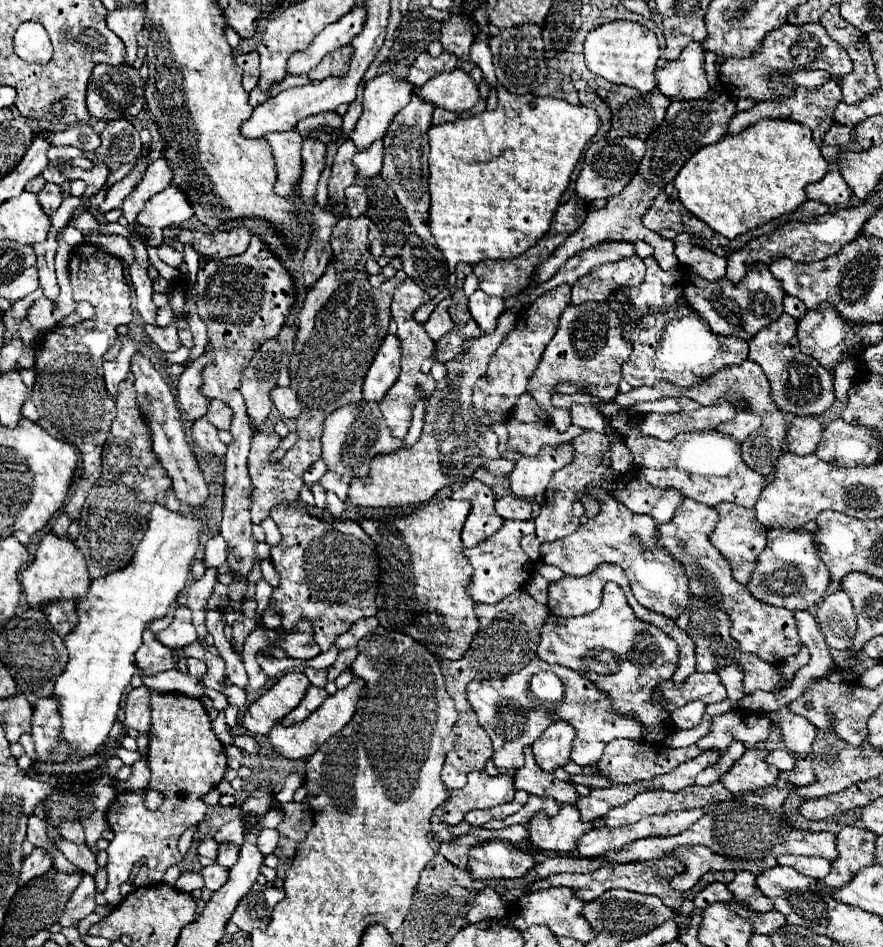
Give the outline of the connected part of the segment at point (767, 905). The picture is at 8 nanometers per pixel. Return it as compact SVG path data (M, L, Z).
M739 870L733 878L733 882L727 886L737 902L747 902L757 912L771 912L773 904L763 896L763 892L755 884L755 874L747 870Z

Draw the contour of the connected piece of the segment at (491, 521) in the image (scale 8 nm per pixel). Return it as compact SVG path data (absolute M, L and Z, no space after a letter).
M471 478L459 490L453 490L451 498L471 500L471 512L463 526L465 548L473 548L477 540L485 540L487 536L493 536L503 526L503 518L495 512L493 506L495 492L487 484Z

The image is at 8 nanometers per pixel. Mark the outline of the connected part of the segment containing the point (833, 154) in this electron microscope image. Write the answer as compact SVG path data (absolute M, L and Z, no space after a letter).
M823 146L821 148L823 156L827 158L829 162L829 172L825 174L823 180L819 182L813 182L813 184L807 184L807 198L809 200L817 200L817 202L823 202L827 206L843 206L851 200L853 192L851 188L847 186L847 182L843 180L841 176L841 170L839 170L839 162L837 162L837 156L841 152L841 148L835 148L835 146Z

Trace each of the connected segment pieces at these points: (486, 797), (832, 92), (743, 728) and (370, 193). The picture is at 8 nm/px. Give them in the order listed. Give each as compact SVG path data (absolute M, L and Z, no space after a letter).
M471 772L467 778L467 786L461 790L451 790L449 800L443 806L443 818L451 826L463 822L469 810L493 808L511 802L515 796L513 778L509 774L489 776L485 772Z
M829 80L827 84L813 88L811 92L807 92L807 88L797 88L793 96L789 98L775 98L769 102L757 102L751 110L745 112L737 112L735 120L731 120L731 128L729 128L729 136L731 134L739 134L741 130L753 126L759 120L765 118L783 118L783 120L791 120L791 122L803 122L805 126L809 126L813 130L813 140L815 142L823 142L823 134L833 126L833 112L837 108L837 104L841 102L841 88L839 84L835 84L833 80Z
M727 712L723 716L713 718L713 728L707 736L703 736L697 742L699 750L725 750L731 740L741 740L749 746L755 746L759 742L769 740L769 728L771 722L767 716L745 712L741 716L739 712Z
M377 174L371 178L369 184L365 184L365 194L369 198L367 204L367 216L375 220L379 232L383 232L383 254L377 260L381 266L387 266L393 258L399 258L401 246L405 244L407 236L411 236L411 224L405 216L403 206L395 198L393 190L383 182L383 178Z

